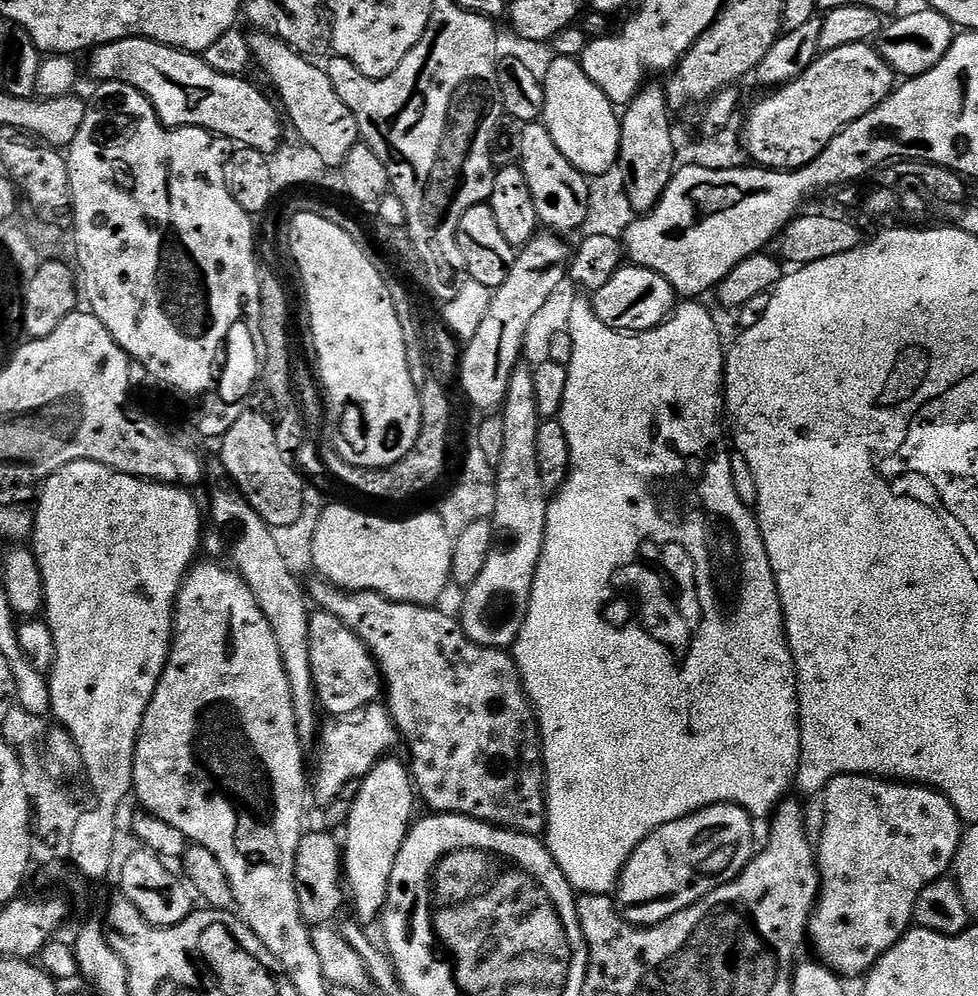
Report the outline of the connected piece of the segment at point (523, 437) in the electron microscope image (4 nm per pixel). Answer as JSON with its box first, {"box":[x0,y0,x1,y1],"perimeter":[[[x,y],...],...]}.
{"box":[459,366,549,649],"perimeter":[[[518,366],[510,378],[508,393],[502,405],[504,421],[504,448],[502,462],[495,465],[497,501],[490,517],[495,530],[496,542],[490,558],[486,558],[486,566],[482,566],[482,574],[474,578],[474,582],[465,591],[465,604],[459,614],[460,625],[464,633],[475,642],[487,648],[511,649],[516,642],[516,635],[528,617],[528,603],[532,597],[534,578],[538,570],[538,562],[542,558],[542,546],[546,534],[546,514],[549,497],[542,486],[542,474],[538,474],[538,426],[541,422],[538,402],[534,399],[534,378],[532,368]]]}

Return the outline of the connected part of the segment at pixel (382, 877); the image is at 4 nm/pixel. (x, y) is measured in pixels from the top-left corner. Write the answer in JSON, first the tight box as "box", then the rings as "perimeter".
{"box":[342,758,414,922],"perimeter":[[[385,758],[379,760],[377,764],[370,769],[368,773],[364,776],[364,779],[359,781],[360,789],[354,795],[354,799],[351,801],[351,808],[349,810],[348,823],[342,829],[342,876],[346,881],[347,891],[350,893],[350,904],[356,907],[354,911],[354,916],[357,920],[361,922],[368,922],[381,915],[384,911],[384,903],[388,897],[388,887],[390,886],[390,878],[394,874],[394,862],[400,857],[400,851],[402,850],[403,840],[407,837],[409,827],[413,823],[414,815],[412,816],[412,796],[414,800],[414,785],[412,783],[412,773],[410,771],[409,765],[404,764],[400,760],[392,760],[393,758]]]}

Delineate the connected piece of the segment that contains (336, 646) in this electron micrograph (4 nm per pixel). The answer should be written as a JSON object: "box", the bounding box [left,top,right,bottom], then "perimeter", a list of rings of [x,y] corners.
{"box":[310,610,381,717],"perimeter":[[[316,610],[310,615],[310,670],[314,670],[319,707],[329,717],[349,716],[381,699],[380,667],[358,634],[350,626],[342,626],[334,614]]]}

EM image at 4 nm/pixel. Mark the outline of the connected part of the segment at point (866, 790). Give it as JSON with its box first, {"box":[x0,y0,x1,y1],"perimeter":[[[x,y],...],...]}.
{"box":[806,776,962,977],"perimeter":[[[835,776],[826,785],[822,793],[824,799],[824,829],[820,832],[820,844],[815,849],[816,863],[820,869],[820,890],[816,897],[816,907],[812,910],[812,917],[808,919],[806,929],[807,939],[812,939],[812,948],[819,959],[827,964],[833,972],[841,977],[863,977],[869,968],[877,964],[902,937],[913,927],[914,906],[918,902],[918,894],[930,886],[930,882],[947,877],[950,869],[956,863],[958,846],[962,835],[962,821],[954,806],[937,789],[923,784],[909,784],[907,782],[893,782],[887,778],[875,776]]]}

